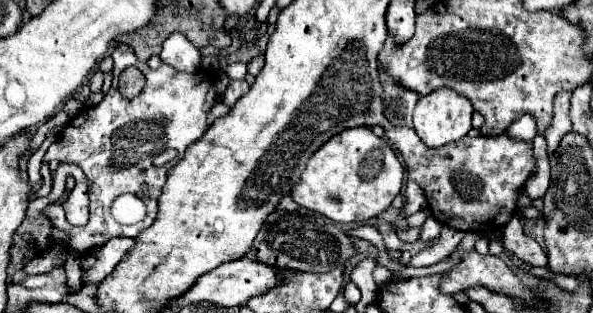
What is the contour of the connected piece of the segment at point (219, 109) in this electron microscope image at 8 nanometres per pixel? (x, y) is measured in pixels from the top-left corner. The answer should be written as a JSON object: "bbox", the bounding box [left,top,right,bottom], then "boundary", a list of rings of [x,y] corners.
{"bbox":[207,101,231,126],"boundary":[[[222,101],[217,102],[207,117],[207,124],[210,126],[216,119],[221,118],[230,112],[231,108]]]}

